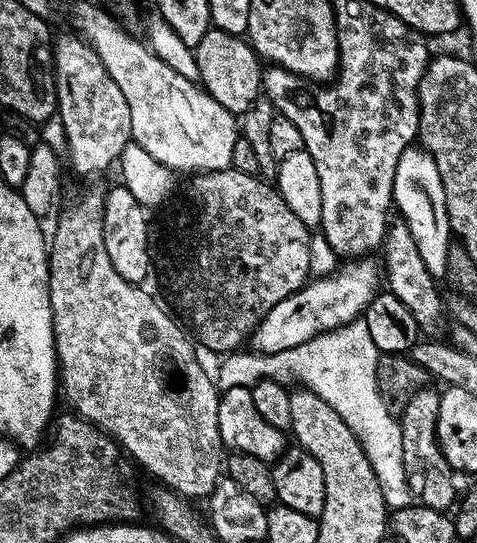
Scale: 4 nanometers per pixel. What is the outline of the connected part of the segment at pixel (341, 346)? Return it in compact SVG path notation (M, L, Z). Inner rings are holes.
M363 318L348 322L337 330L328 330L312 340L266 356L256 357L256 362L244 362L239 358L234 366L232 357L224 357L222 366L215 374L218 391L231 387L252 387L262 378L286 383L291 379L307 390L315 392L321 400L327 401L352 434L360 440L376 478L380 482L385 505L394 510L412 505L414 496L406 480L403 468L403 436L400 421L389 415L390 405L378 388L378 360L380 350L368 331Z

